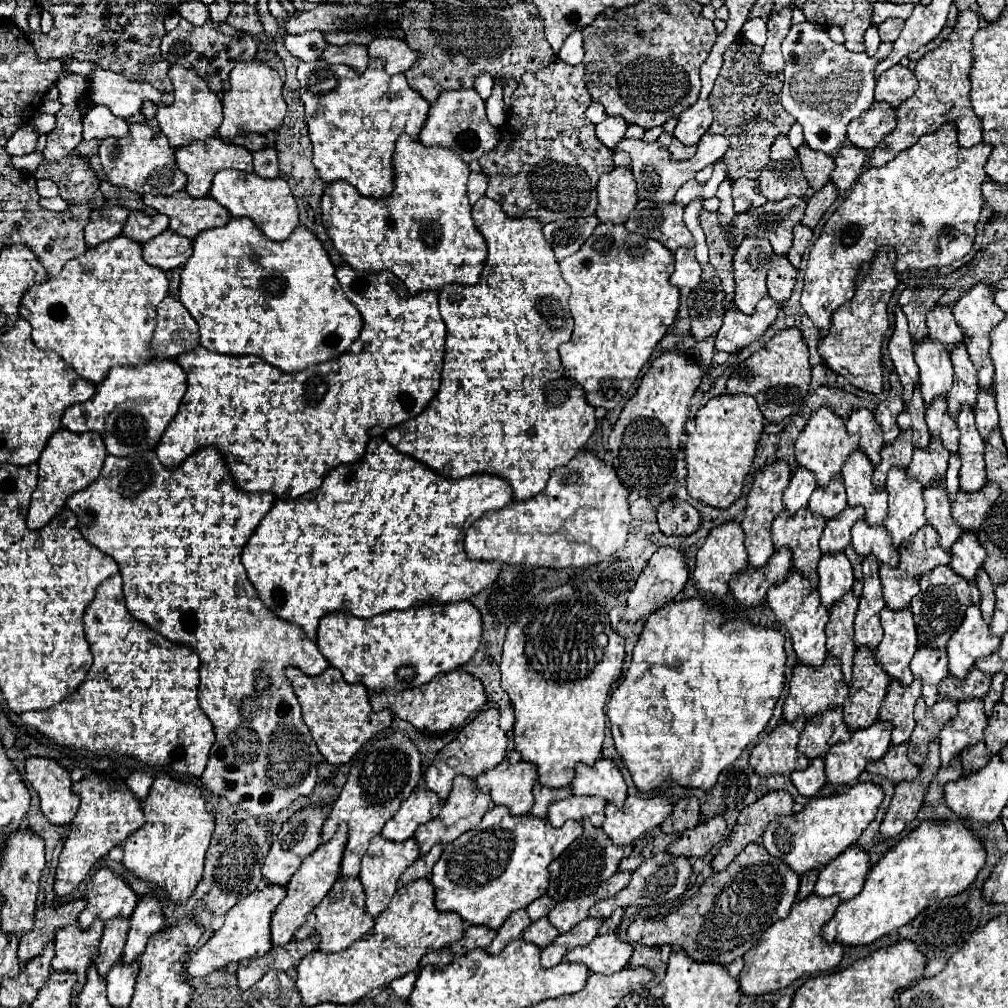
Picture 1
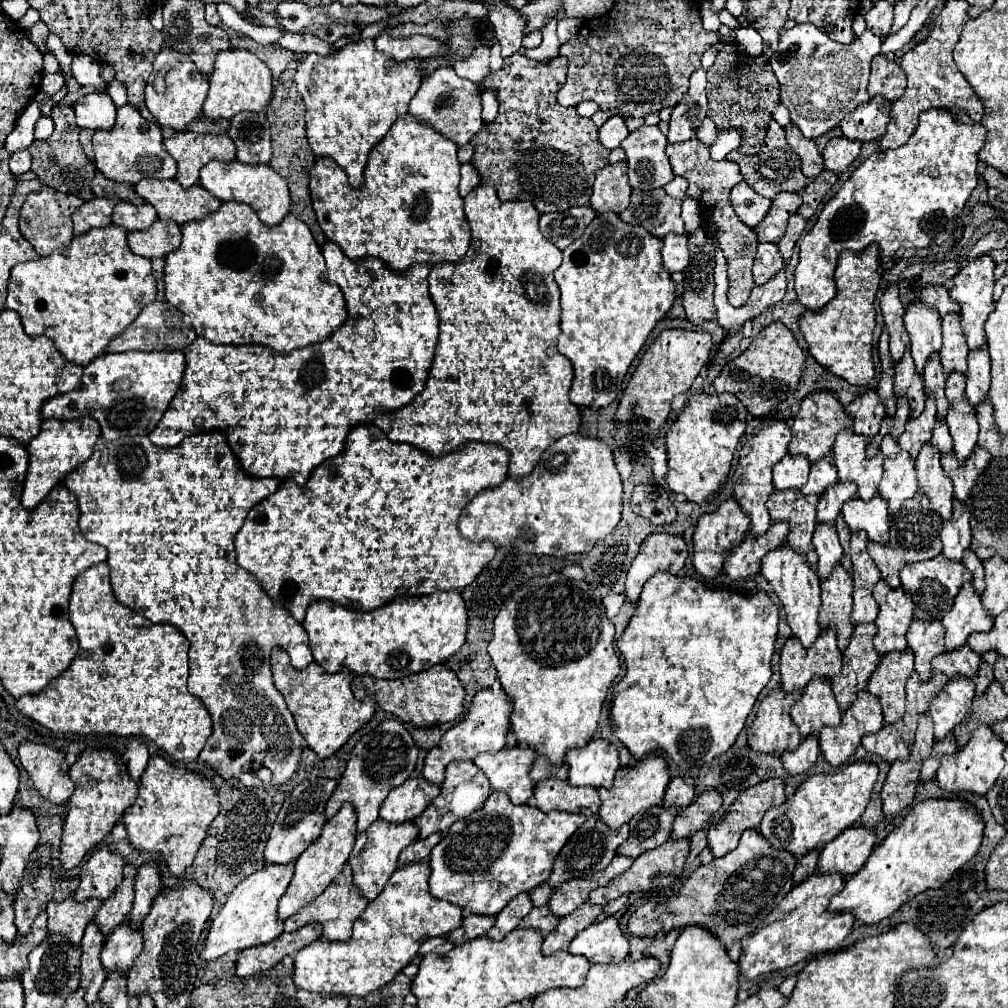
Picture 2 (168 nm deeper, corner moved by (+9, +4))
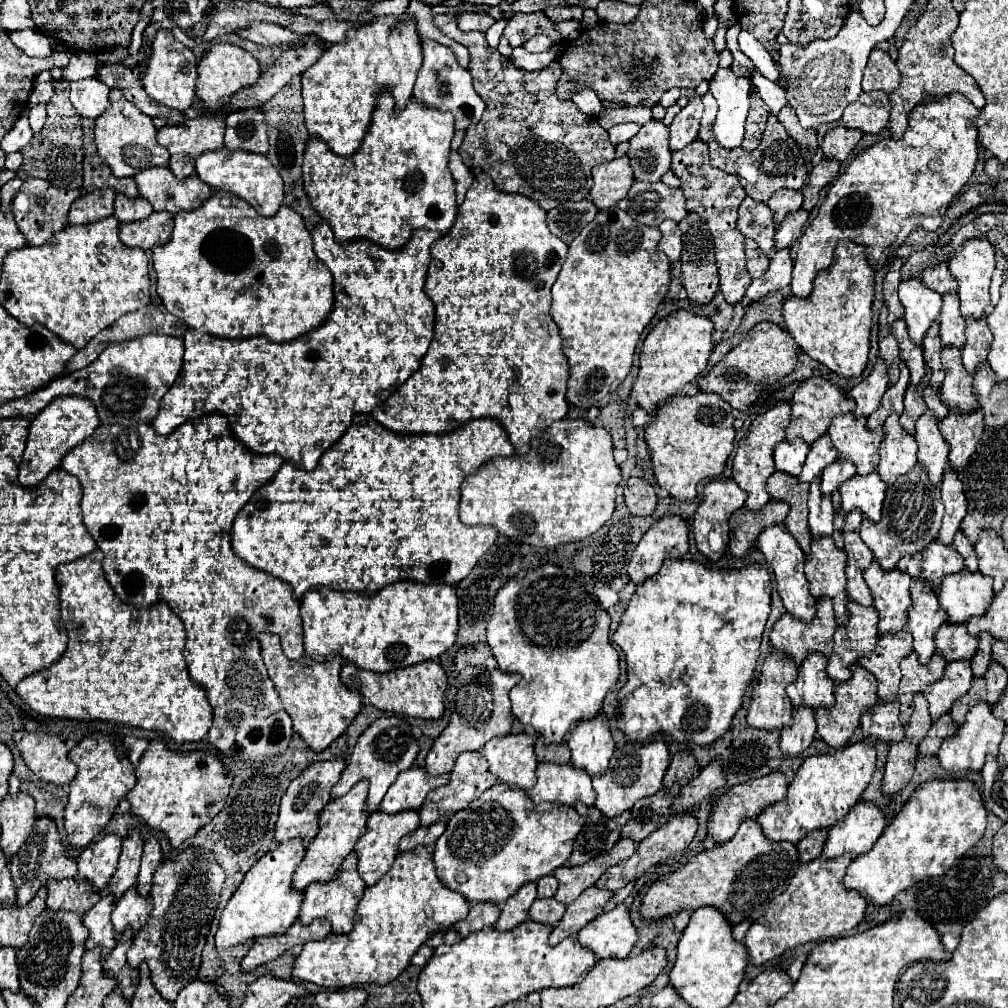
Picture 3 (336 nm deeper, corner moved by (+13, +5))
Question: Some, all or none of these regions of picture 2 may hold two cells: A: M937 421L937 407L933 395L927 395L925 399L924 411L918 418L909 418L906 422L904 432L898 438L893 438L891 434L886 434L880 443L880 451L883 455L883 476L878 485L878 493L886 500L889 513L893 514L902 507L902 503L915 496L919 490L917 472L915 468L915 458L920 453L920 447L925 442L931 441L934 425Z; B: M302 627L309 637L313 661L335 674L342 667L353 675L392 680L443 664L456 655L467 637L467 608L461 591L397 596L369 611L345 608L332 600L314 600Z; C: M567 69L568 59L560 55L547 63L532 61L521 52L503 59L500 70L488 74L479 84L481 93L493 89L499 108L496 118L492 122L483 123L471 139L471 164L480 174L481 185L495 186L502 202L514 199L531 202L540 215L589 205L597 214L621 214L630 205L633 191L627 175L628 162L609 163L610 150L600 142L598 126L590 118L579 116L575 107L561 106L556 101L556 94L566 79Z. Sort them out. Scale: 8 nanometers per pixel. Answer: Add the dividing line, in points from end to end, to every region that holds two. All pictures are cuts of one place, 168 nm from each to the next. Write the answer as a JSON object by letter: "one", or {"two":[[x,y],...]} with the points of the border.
{"A":{"two":[[897,438],[897,443],[914,459]]},"B":"one","C":{"two":[[608,162],[594,175],[592,191],[589,197],[590,204]]}}

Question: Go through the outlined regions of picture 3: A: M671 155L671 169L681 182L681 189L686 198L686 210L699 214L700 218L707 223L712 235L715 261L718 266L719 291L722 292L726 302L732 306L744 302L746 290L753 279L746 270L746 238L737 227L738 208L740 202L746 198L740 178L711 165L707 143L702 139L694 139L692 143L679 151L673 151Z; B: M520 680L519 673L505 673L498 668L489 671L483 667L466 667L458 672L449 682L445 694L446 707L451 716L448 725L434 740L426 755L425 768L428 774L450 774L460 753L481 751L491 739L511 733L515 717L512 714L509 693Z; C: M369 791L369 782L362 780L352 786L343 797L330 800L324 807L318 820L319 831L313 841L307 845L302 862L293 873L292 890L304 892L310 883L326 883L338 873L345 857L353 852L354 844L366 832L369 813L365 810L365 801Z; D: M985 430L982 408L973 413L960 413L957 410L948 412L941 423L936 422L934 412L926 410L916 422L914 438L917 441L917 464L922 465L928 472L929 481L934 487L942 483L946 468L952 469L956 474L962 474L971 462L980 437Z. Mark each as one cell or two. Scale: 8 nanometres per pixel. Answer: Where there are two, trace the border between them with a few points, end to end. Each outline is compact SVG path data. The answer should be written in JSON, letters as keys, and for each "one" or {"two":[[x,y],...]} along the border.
{"A":"one","B":"one","C":"one","D":{"two":[[939,424],[939,433],[948,447],[947,459],[949,467]]}}

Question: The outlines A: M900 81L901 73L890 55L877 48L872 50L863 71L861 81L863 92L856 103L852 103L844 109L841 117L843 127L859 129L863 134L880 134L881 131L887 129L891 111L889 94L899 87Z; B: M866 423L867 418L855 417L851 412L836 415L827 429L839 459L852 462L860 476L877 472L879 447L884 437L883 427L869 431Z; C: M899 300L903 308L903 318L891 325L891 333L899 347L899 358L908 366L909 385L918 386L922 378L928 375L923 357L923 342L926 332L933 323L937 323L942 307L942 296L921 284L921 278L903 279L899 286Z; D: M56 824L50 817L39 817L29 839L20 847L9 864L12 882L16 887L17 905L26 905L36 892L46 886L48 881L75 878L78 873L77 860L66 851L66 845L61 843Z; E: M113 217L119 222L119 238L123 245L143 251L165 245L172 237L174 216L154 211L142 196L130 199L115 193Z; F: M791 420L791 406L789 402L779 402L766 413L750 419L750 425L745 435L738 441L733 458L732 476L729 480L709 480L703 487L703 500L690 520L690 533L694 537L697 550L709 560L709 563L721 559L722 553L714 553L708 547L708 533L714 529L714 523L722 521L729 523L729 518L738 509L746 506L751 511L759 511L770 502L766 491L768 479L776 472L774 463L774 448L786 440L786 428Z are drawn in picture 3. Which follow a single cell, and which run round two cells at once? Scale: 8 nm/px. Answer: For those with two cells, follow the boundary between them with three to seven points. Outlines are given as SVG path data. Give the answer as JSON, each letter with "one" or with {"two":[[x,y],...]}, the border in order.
{"A":{"two":[[863,92],[878,89],[889,93]]},"B":"one","C":{"two":[[903,318],[910,339],[915,344],[921,346]]},"D":"one","E":{"two":[[154,211],[141,220],[119,224]]},"F":{"two":[[731,477],[746,493],[745,505]]}}

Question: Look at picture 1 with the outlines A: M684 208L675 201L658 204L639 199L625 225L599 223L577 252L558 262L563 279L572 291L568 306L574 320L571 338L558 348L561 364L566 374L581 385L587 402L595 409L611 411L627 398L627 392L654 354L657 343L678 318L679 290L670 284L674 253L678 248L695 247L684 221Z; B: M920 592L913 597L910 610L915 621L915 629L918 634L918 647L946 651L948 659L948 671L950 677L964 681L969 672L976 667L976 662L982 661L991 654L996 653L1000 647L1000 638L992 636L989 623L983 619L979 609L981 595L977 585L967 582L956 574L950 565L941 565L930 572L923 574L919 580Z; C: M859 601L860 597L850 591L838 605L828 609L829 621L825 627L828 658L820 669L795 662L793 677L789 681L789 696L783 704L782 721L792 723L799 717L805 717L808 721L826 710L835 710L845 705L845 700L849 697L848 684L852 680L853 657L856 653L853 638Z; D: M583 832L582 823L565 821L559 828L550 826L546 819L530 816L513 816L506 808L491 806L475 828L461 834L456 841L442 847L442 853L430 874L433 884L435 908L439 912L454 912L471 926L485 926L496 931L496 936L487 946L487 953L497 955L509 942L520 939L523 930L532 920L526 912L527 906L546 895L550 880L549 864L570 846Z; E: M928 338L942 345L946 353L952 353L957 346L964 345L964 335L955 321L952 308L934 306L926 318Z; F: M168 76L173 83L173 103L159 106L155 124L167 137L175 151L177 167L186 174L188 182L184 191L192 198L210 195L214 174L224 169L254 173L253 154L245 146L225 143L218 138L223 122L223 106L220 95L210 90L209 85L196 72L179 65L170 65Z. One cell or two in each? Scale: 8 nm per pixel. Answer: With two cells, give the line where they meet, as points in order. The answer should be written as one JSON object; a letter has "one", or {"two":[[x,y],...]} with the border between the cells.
{"A":{"two":[[625,225],[629,231],[660,241],[673,253]]},"B":{"two":[[977,605],[972,604],[965,611],[960,626],[946,642],[946,650]]},"C":{"two":[[828,657],[833,656],[837,659],[841,668],[841,679],[847,685]]},"D":{"two":[[525,909],[517,909],[495,930]]},"E":"one","F":{"two":[[216,136],[213,135],[204,141],[191,141],[176,150]]}}

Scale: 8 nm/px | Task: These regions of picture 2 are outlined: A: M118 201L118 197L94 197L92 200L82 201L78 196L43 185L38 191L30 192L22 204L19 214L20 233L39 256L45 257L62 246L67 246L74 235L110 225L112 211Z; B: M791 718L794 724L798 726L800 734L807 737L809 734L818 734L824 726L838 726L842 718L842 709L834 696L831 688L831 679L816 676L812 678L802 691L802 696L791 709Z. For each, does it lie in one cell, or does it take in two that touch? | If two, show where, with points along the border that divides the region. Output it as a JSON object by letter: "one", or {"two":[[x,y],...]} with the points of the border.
{"A":{"two":[[83,201],[70,216],[72,229],[75,234]]},"B":"one"}

